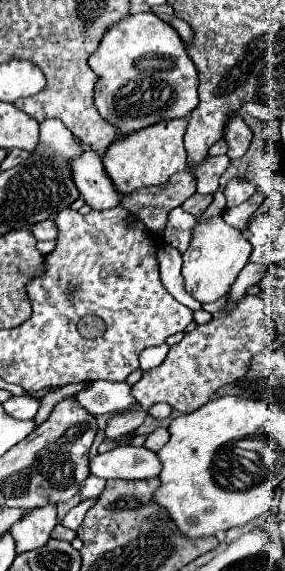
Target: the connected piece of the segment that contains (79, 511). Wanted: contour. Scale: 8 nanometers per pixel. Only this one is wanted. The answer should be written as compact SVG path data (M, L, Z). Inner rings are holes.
M87 500L87 502L77 504L75 508L71 508L71 510L69 510L69 514L61 520L61 524L63 524L65 528L69 528L69 530L77 530L77 528L81 526L81 522L83 522L83 516L85 516L87 508L89 508L89 506L93 506L93 502L95 502L95 500Z

